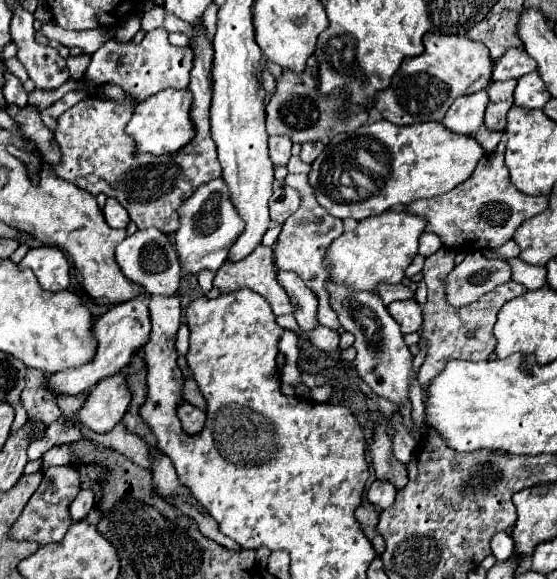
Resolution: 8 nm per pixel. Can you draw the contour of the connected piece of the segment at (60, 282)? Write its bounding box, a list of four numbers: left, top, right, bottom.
[20,248,70,292]

